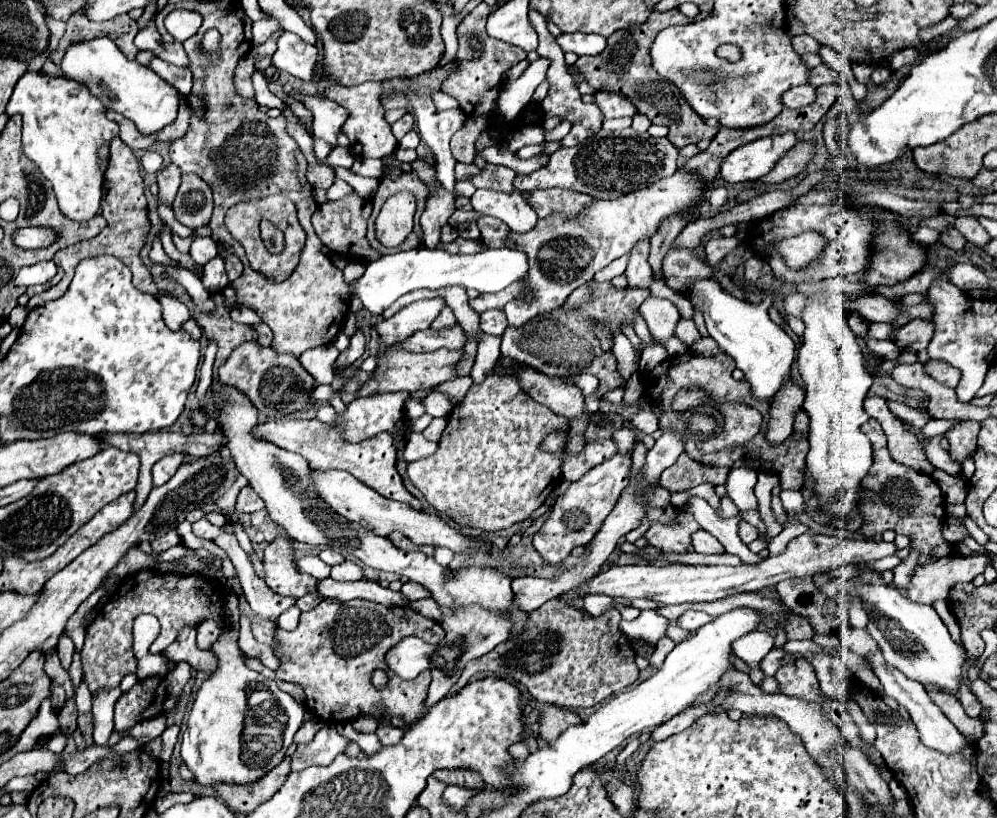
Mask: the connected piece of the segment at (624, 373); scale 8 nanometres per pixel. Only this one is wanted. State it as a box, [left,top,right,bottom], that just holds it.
[613,331,640,385]

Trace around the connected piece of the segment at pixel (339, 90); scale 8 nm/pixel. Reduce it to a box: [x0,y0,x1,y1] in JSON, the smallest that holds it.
[323,78,411,158]

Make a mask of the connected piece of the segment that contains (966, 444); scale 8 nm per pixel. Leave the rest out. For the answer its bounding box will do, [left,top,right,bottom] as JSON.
[945,422,979,462]

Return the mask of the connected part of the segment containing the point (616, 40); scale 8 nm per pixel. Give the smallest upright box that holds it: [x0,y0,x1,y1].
[575,10,717,148]

